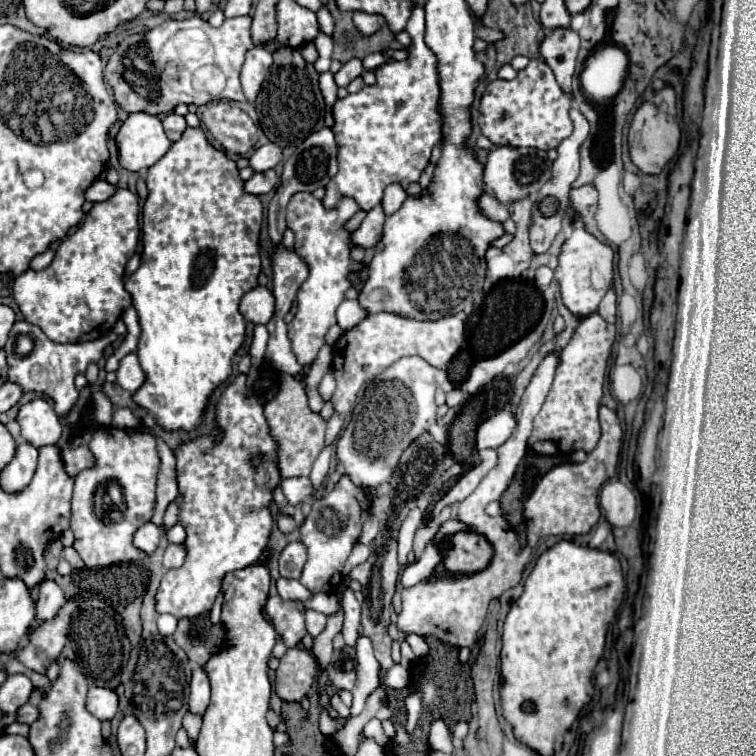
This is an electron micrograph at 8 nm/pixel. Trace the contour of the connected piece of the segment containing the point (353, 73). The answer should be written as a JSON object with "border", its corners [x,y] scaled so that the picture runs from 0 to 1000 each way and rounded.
{"border":[[[464,78],[459,81],[446,97],[443,97],[443,110],[446,115],[459,115],[470,102],[475,102],[480,97],[480,83],[478,78]]]}

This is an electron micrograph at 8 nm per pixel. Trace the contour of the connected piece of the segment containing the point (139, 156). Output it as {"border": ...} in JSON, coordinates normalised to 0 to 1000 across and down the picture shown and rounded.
{"border":[[[173,149],[155,176],[157,216],[168,226],[187,226],[205,218],[226,194],[210,155]]]}

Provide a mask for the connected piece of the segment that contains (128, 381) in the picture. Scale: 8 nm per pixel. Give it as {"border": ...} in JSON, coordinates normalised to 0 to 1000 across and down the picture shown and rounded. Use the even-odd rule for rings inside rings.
{"border":[[[179,467],[165,470],[157,480],[157,488],[155,488],[155,509],[160,509],[163,515],[176,520],[189,509],[189,504],[192,504],[192,496],[184,485],[181,470]]]}

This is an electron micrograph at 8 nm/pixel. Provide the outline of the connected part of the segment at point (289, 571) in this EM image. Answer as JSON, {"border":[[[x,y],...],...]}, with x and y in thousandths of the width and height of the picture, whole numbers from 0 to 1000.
{"border":[[[398,716],[382,718],[372,729],[372,734],[369,734],[369,755],[372,755],[372,763],[377,763],[377,766],[396,766],[401,750],[403,750],[403,742],[406,742],[403,721],[398,721]]]}

